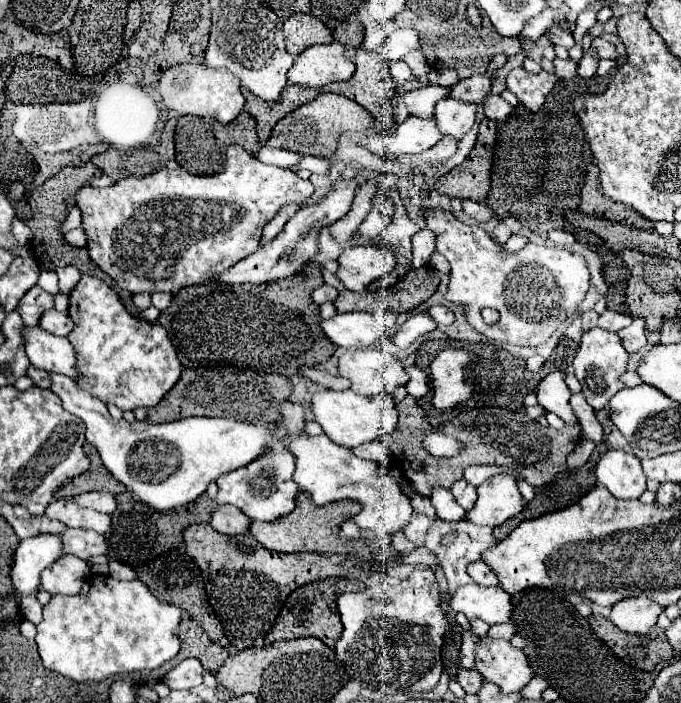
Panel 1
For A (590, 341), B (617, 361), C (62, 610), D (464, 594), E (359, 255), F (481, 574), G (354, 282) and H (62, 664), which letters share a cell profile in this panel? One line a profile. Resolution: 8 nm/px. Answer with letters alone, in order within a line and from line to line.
A B
C H
D
E G
F

